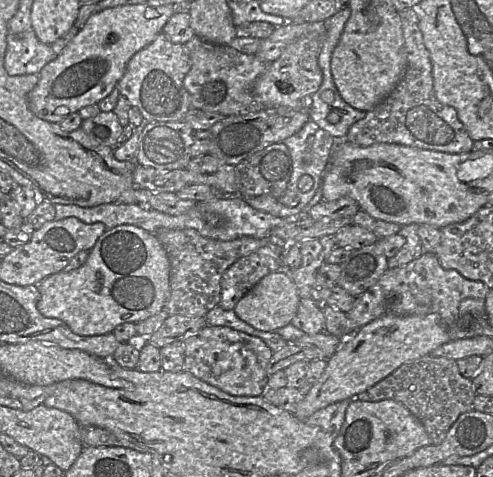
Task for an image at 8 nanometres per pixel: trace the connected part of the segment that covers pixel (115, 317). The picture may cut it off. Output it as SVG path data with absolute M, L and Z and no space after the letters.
M120 225L107 229L97 240L92 249L88 252L86 262L79 268L72 271L60 271L52 274L38 284L40 299L37 303L39 312L47 318L57 318L63 321L74 333L83 336L94 336L112 333L113 330L123 323L137 323L143 321L164 309L170 295L170 261L166 250L160 243L157 236L141 227L135 225Z

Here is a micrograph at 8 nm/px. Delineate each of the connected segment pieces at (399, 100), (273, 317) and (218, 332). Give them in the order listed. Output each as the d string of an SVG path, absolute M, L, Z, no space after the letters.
M417 8L398 12L407 54L406 72L395 89L364 118L354 123L345 139L358 146L394 143L450 154L472 151L473 140L459 120L455 108L441 103L434 92L432 62L419 27Z
M276 271L264 276L236 304L237 316L249 325L261 331L275 331L291 323L300 303L297 287L289 275Z
M206 325L183 341L184 370L234 396L261 396L266 389L267 365L273 355L260 338L225 326Z

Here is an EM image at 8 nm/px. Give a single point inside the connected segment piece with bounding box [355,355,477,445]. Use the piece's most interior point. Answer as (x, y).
(432, 388)

